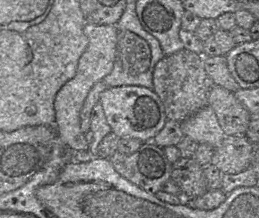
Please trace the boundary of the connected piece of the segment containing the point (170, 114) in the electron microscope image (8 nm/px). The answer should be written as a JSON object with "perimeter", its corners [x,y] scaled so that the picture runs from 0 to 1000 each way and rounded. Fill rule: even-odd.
{"perimeter":[[[710,225],[637,252],[591,317],[587,408],[625,463],[641,537],[656,555],[707,560],[803,486],[803,427],[815,394],[815,367],[788,317],[784,257]]]}

